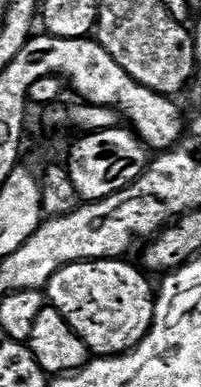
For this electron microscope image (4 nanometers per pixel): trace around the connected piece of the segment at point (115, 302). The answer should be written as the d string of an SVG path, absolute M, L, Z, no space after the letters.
M124 259L87 260L74 262L59 269L48 281L45 287L45 296L48 303L56 308L75 328L77 335L87 344L87 348L97 356L112 356L126 354L133 350L147 336L147 332L153 323L154 304L156 295L149 277L140 267L125 262Z

